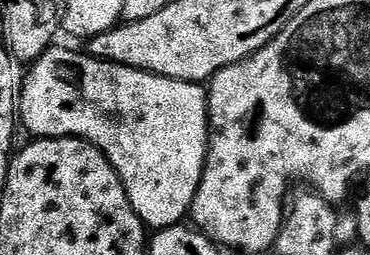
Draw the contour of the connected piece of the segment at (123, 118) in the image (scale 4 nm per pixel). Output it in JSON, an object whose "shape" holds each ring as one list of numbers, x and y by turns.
{"shape":[[61,44,49,46,45,54,37,62,27,67,24,75,24,87,20,90,20,104,18,118,26,129,32,133,33,139,37,138,81,138,83,142,94,144,106,156,108,163,118,172,122,184,126,188,126,196,134,208,134,212,145,227,153,231,165,230,168,226,181,225,189,217,194,196,198,192,198,184,202,184,202,172,208,155,208,92,201,83,187,82,177,78,167,78,161,74,152,74,148,70,135,70,117,62,109,62,103,58,93,58,87,52,79,54,76,50,67,50]]}

